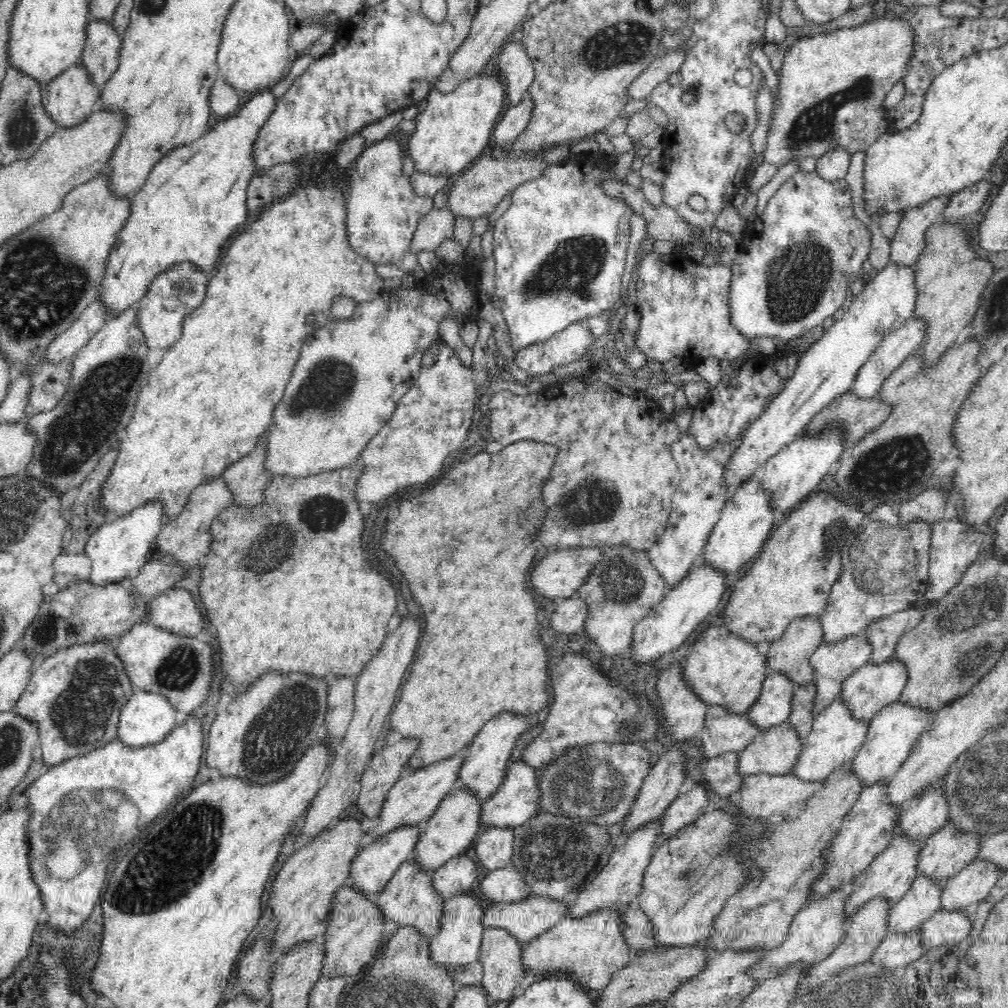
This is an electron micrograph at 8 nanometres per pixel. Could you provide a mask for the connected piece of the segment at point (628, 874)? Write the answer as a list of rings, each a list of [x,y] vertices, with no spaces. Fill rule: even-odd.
[[[662,817],[650,820],[620,840],[610,854],[607,866],[598,872],[590,884],[577,890],[578,898],[576,898],[576,904],[570,909],[568,918],[586,917],[589,913],[598,911],[618,911],[626,908],[632,902],[635,903],[643,887],[643,874],[657,849],[655,844],[660,846],[664,841],[662,836],[659,836],[661,820]]]

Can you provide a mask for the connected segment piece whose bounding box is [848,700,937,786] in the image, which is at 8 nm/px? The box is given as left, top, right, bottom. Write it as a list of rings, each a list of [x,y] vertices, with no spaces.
[[[901,700],[889,704],[888,707],[878,712],[877,716],[869,720],[866,740],[848,764],[850,771],[853,771],[854,775],[861,779],[864,786],[893,777],[915,747],[921,734],[931,728],[936,713],[936,711],[930,711],[930,709],[908,707]]]

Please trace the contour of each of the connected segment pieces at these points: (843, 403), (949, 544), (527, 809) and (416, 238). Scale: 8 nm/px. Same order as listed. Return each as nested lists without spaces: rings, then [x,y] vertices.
[[[851,390],[834,398],[808,424],[804,432],[814,435],[820,433],[828,424],[844,423],[846,444],[858,443],[871,430],[879,426],[890,416],[893,405],[877,397],[862,398]]]
[[[957,514],[949,520],[944,519],[933,524],[928,586],[925,592],[927,600],[931,603],[937,601],[962,580],[966,570],[979,558],[984,538],[984,533],[974,529],[973,525],[958,520]]]
[[[514,762],[504,776],[497,791],[481,808],[482,826],[518,827],[541,812],[541,788],[537,787],[536,768],[525,762]]]
[[[447,205],[441,208],[433,208],[418,223],[411,240],[411,249],[415,252],[422,249],[434,251],[444,242],[444,238],[452,238],[455,221],[455,214]]]

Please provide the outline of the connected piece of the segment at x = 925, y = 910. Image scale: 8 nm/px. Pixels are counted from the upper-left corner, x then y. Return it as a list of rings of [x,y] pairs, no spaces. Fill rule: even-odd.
[[[919,874],[906,896],[892,905],[887,920],[890,925],[890,934],[920,930],[927,919],[943,909],[942,889],[945,884],[946,882],[931,876]]]

